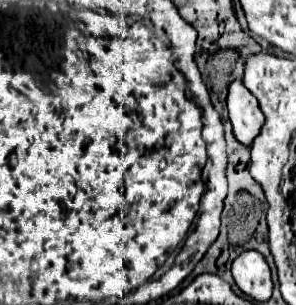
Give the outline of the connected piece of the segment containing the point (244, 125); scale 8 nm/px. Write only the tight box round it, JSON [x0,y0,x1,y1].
[227,81,265,147]

